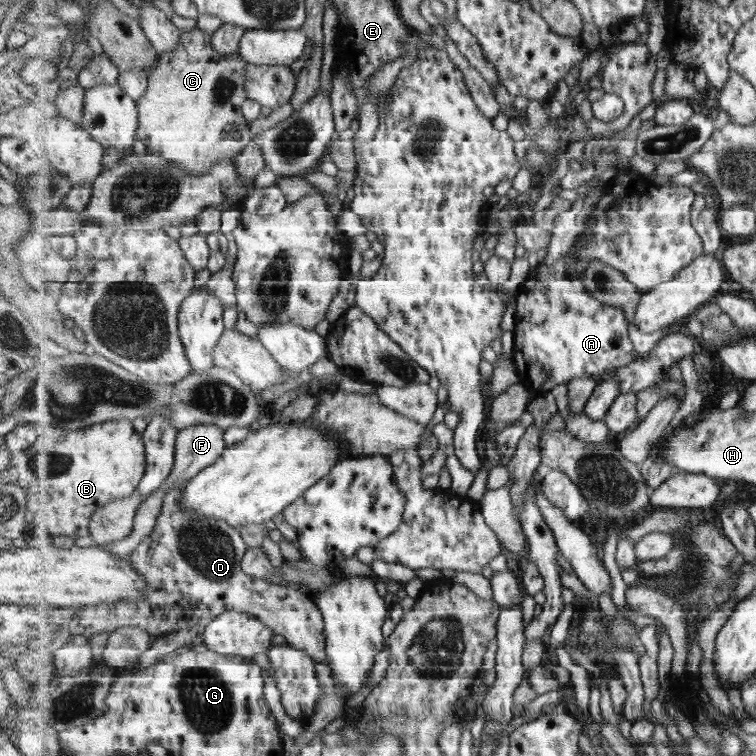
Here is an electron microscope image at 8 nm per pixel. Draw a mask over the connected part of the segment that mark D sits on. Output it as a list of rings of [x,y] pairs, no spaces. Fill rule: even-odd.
[[[190,482],[178,484],[178,486],[173,484],[174,488],[170,488],[168,494],[164,496],[163,511],[156,521],[153,533],[145,538],[145,541],[141,542],[130,556],[135,569],[141,571],[147,579],[146,598],[137,603],[126,601],[79,609],[75,611],[75,617],[71,619],[71,623],[67,624],[63,635],[82,635],[90,638],[99,632],[110,634],[130,624],[147,631],[154,638],[177,630],[191,630],[191,628],[199,628],[202,634],[205,628],[220,614],[227,611],[239,611],[255,615],[271,627],[275,634],[283,636],[288,644],[297,647],[297,650],[305,650],[307,654],[313,656],[315,662],[329,665],[329,655],[325,649],[327,641],[325,641],[324,614],[317,607],[311,594],[308,591],[295,591],[279,584],[273,584],[263,577],[253,577],[253,575],[247,574],[241,566],[241,560],[243,560],[248,546],[242,538],[240,530],[215,518],[206,518],[201,514],[196,514],[192,509],[185,509],[186,506],[182,504],[182,501],[184,500],[184,491]]]

